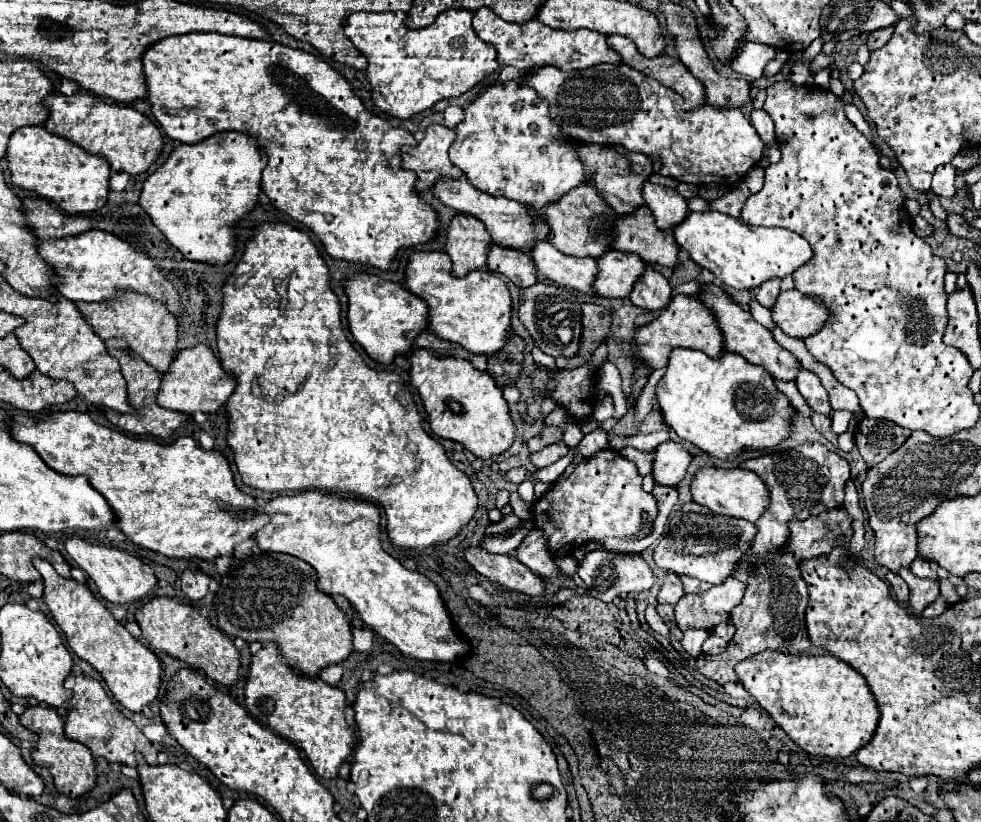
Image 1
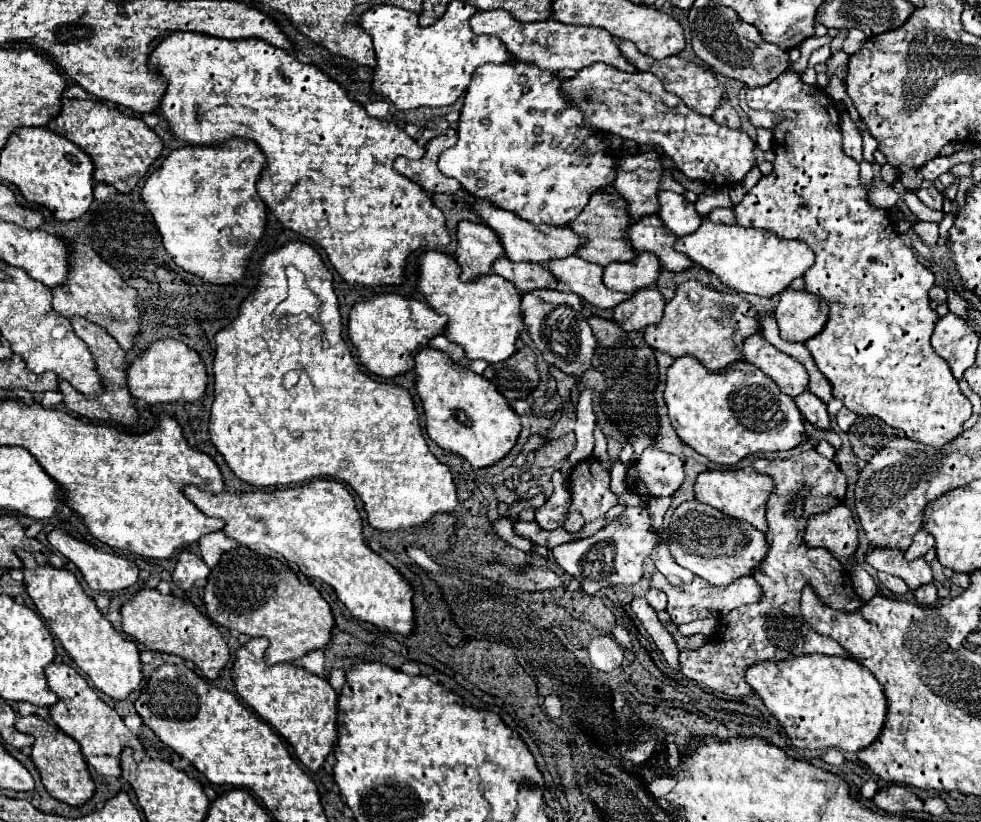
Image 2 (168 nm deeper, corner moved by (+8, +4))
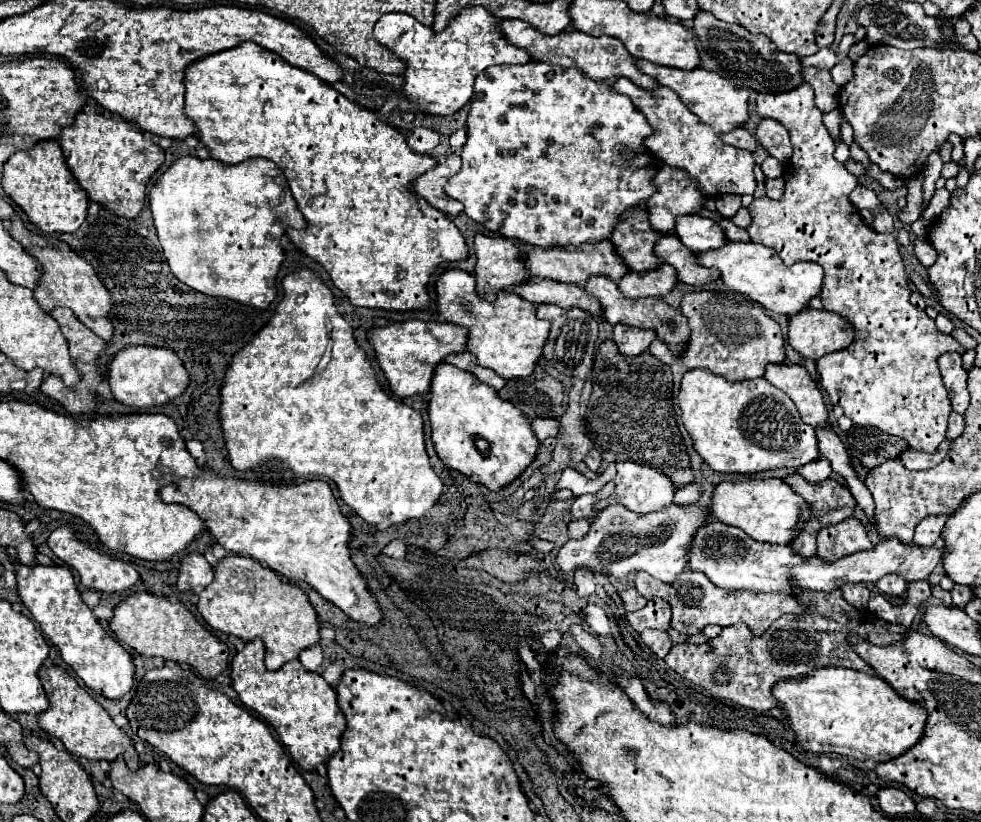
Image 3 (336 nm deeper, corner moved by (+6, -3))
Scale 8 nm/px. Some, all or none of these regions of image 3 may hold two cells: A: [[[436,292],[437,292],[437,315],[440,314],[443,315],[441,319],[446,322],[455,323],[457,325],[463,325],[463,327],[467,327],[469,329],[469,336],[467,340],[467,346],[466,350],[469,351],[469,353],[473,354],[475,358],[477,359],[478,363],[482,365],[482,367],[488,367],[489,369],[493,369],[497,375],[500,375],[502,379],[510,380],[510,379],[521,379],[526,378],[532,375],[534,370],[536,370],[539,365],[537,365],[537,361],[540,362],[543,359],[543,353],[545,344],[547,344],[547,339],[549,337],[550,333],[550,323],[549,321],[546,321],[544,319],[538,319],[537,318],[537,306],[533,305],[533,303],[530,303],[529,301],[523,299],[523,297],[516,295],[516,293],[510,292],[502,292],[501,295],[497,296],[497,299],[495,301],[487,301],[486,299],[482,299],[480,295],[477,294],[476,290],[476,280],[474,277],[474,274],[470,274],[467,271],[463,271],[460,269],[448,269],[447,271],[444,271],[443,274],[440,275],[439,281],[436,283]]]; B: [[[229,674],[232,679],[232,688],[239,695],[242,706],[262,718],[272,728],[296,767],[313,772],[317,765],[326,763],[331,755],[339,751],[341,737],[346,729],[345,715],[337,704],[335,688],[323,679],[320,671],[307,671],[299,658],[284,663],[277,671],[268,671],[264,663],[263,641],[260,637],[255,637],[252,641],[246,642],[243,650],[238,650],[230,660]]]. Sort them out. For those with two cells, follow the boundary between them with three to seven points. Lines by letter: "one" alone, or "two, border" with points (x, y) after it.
A: one
B: one

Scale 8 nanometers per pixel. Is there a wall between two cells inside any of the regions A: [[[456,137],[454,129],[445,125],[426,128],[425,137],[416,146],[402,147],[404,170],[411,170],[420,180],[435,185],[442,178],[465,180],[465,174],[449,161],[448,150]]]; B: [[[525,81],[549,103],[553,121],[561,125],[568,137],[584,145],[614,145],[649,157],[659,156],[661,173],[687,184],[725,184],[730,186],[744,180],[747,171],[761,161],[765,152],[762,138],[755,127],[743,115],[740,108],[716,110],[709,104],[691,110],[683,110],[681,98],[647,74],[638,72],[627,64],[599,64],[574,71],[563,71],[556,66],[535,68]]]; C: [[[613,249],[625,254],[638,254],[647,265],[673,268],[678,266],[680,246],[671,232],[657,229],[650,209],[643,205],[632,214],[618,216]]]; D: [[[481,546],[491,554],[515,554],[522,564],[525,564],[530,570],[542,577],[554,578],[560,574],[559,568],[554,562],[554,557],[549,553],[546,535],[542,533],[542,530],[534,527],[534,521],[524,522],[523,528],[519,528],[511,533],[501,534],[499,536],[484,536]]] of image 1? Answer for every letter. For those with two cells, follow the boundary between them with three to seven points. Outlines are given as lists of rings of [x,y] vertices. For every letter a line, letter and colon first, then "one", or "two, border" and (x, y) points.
A: one
B: one
C: one
D: two, border (534, 527), (522, 538), (516, 547), (515, 553)

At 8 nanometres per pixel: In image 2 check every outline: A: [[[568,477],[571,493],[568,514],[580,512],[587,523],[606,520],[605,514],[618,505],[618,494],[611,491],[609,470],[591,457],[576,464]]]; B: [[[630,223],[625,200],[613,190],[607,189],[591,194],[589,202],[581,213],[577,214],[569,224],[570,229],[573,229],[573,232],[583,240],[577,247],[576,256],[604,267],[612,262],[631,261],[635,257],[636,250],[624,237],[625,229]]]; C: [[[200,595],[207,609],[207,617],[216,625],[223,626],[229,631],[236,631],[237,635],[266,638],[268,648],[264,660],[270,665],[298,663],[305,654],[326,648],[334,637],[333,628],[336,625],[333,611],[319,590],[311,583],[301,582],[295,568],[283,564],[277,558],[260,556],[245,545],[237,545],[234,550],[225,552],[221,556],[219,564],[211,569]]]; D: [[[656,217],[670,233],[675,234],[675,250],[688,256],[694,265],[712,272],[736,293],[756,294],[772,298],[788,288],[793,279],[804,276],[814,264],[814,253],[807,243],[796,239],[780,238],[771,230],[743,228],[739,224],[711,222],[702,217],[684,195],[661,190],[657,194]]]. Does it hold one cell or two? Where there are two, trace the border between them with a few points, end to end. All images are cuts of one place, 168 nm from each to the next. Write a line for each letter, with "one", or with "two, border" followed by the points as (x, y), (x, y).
A: one
B: one
C: one
D: two, border (702, 217), (700, 223), (691, 233), (678, 237)

